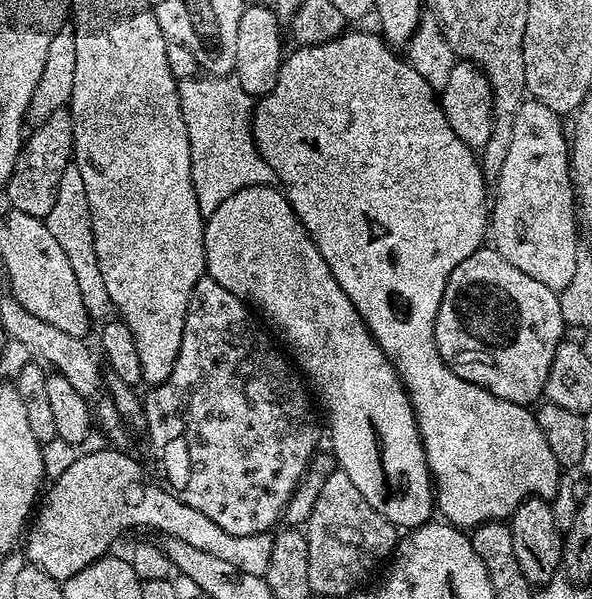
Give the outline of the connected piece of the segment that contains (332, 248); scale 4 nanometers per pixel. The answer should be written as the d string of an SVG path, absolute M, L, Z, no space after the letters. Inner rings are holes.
M346 32L340 34L335 40L331 40L327 44L319 44L318 46L297 46L294 49L294 54L282 61L279 68L279 76L275 88L271 88L271 92L260 99L253 108L253 139L257 145L258 152L261 153L261 158L267 160L267 164L271 164L276 181L283 187L283 193L286 200L291 204L291 208L295 212L297 219L303 224L303 228L309 233L309 238L315 244L315 248L319 248L319 252L323 256L323 260L327 260L327 268L331 268L331 272L335 276L335 280L339 284L339 288L343 288L343 292L347 296L347 300L351 300L351 304L355 304L355 308L359 312L359 316L367 324L367 328L373 333L373 338L379 344L379 348L387 356L387 360L392 364L393 369L397 371L397 375L401 378L401 382L405 385L405 390L409 394L409 403L413 405L413 415L417 421L417 430L421 433L421 444L425 449L425 460L429 465L429 472L433 479L433 489L435 491L435 510L444 521L450 526L458 528L476 528L482 526L485 522L499 522L508 519L515 512L515 508L519 508L519 504L524 498L543 498L551 500L557 495L557 484L553 478L553 470L529 470L529 442L533 438L521 438L521 424L527 422L529 417L534 413L529 406L520 406L514 402L503 400L499 396L495 396L491 392L487 392L483 387L471 384L467 380L463 380L459 376L455 376L455 372L451 372L451 368L447 368L447 364L443 360L443 356L439 356L439 348L435 344L435 336L433 335L433 325L435 324L435 316L439 312L439 304L443 300L443 292L447 288L447 280L449 274L455 272L455 268L459 268L459 264L463 264L463 260L467 260L467 256L471 256L475 251L482 249L484 240L487 238L487 198L485 202L485 189L487 183L485 177L481 174L481 163L478 155L469 147L463 144L463 140L459 140L459 136L455 136L455 132L451 132L451 124L447 124L447 116L441 111L441 104L438 95L427 84L427 80L423 80L423 76L419 76L419 72L415 72L415 68L410 66L408 61L397 59L398 51L393 49L380 33L373 34L352 34ZM513 466L517 466L518 474L513 474Z

